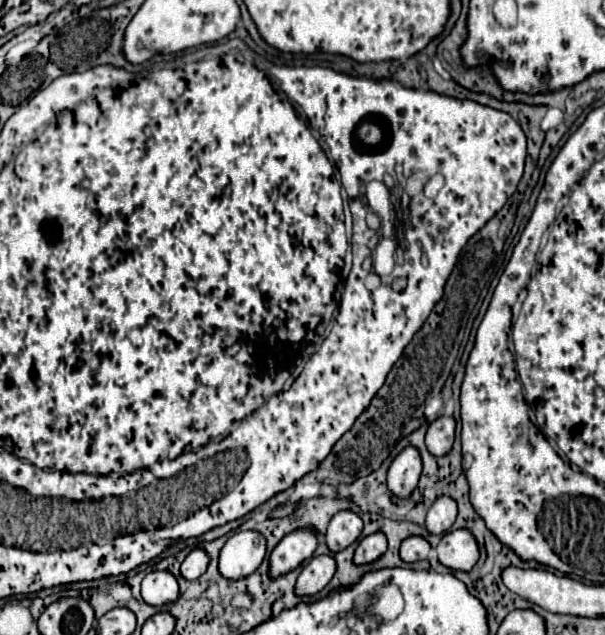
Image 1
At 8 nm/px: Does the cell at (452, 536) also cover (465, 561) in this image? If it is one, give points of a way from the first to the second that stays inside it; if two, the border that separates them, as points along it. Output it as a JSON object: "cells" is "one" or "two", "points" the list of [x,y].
{"cells":"one","points":[[460,549]]}

